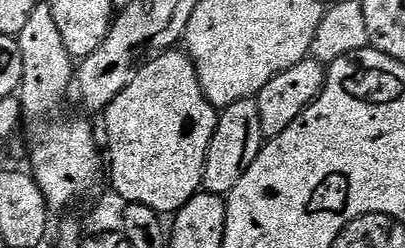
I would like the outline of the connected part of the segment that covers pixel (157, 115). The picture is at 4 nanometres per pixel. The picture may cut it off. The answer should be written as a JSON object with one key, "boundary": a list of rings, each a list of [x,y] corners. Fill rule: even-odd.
{"boundary":[[[166,50],[146,59],[136,69],[129,85],[105,107],[103,113],[105,136],[109,139],[107,180],[113,183],[110,184],[112,191],[122,195],[127,204],[151,206],[151,210],[162,214],[176,214],[192,196],[202,191],[207,150],[215,134],[218,115],[218,109],[207,102],[203,86],[199,86],[199,74],[188,52]]]}

